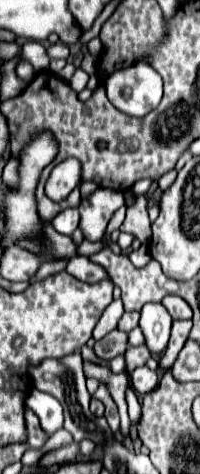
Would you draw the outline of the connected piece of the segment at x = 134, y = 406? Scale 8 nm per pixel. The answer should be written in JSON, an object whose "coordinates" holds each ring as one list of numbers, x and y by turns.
{"coordinates":[[128,387,126,391,126,397,128,397,128,415,130,415,130,421,134,427,140,425,140,419,142,419,142,405,136,397,136,391,132,387]]}

